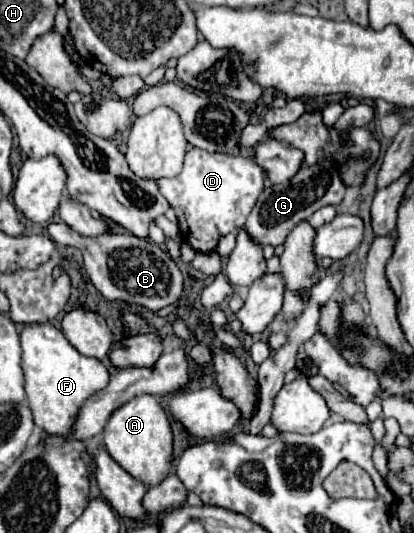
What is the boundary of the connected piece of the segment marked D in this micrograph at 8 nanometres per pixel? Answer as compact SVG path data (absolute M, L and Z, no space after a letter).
M192 147L186 153L184 167L176 177L162 177L156 181L160 193L176 211L180 233L188 245L198 253L212 253L218 239L242 229L250 215L250 193L264 191L264 169L254 161L254 153L220 155Z

